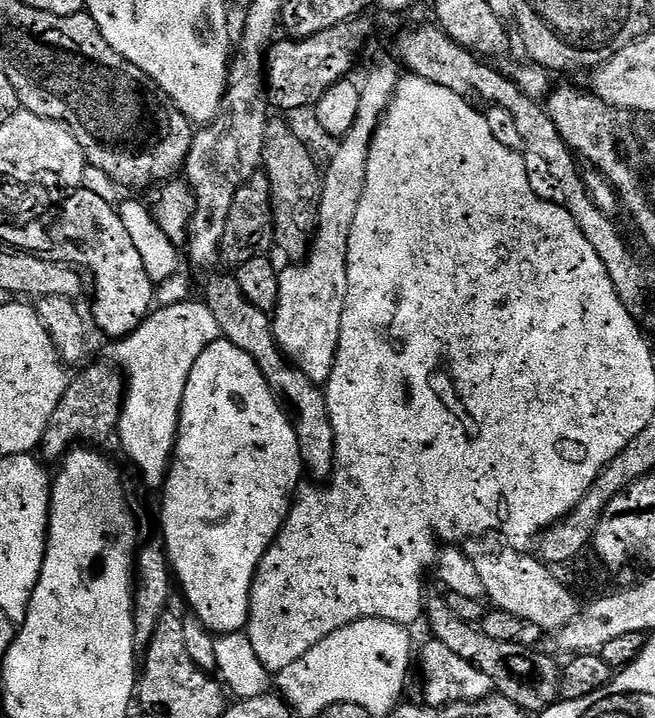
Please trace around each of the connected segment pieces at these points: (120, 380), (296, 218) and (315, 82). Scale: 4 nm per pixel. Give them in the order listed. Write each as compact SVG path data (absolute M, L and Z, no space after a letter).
M89 363L80 377L68 385L66 394L58 402L54 414L44 431L42 453L45 461L59 461L81 442L92 446L104 446L108 439L117 435L120 426L120 409L124 407L126 380L119 367Z
M273 119L264 139L262 170L268 175L272 191L272 227L275 243L289 256L289 261L302 261L316 231L322 183L321 165L316 165L311 150L296 137L296 132L290 125Z
M365 18L347 20L338 26L330 26L330 30L322 30L305 40L295 38L280 38L266 52L266 95L273 109L281 108L284 112L296 112L299 108L311 109L339 80L351 77L352 67L372 32L372 24Z

